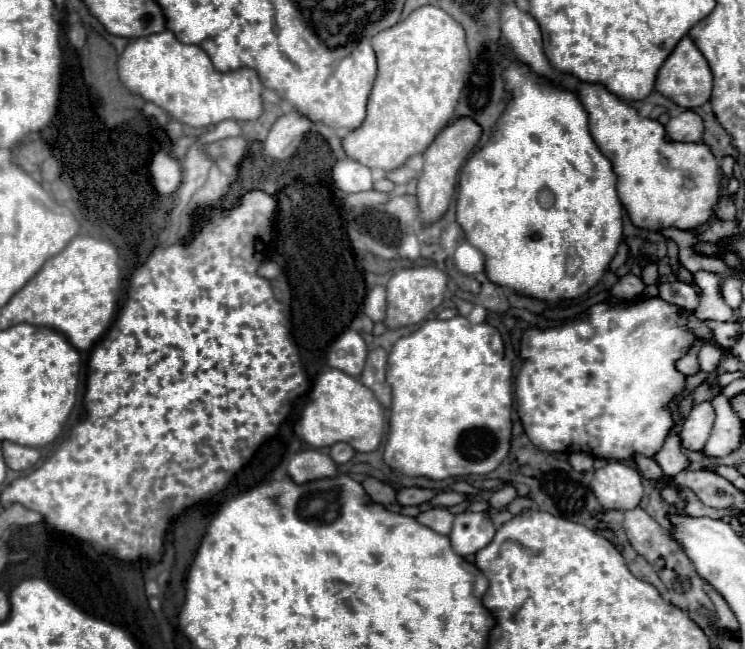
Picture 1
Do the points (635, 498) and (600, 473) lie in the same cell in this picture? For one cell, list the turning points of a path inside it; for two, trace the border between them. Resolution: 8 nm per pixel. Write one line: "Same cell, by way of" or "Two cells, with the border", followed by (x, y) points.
Same cell, by way of (620, 488), (611, 481)

